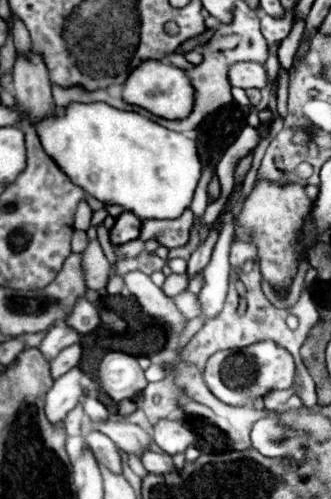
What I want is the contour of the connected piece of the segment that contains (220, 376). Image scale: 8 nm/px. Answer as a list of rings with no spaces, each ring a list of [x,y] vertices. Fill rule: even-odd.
[[[262,341],[244,349],[214,353],[208,359],[202,377],[220,401],[228,405],[248,405],[252,399],[262,397],[272,389],[288,389],[294,379],[294,359],[286,349],[272,341]]]

